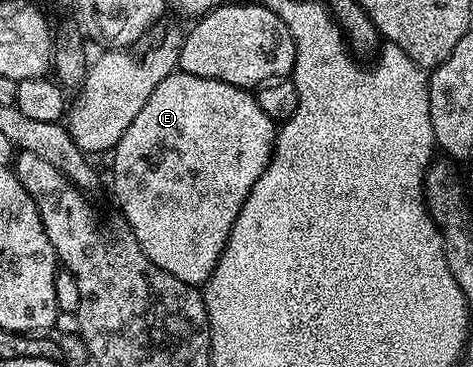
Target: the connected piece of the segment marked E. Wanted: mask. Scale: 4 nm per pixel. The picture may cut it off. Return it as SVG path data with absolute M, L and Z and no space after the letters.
M178 69L172 75L167 75L165 81L161 81L161 85L157 85L157 89L153 89L153 93L149 93L149 101L145 101L141 113L137 113L137 117L133 117L133 125L129 125L129 129L125 129L121 141L115 146L117 158L109 171L111 183L115 186L115 199L119 202L120 209L123 210L120 211L122 218L127 220L133 237L137 237L137 245L141 245L145 257L149 257L149 261L153 261L153 265L165 269L165 273L173 273L173 277L177 277L177 281L185 281L190 287L206 284L229 241L229 233L241 213L241 205L245 205L257 177L261 177L261 173L265 173L265 169L269 165L276 134L276 120L267 116L265 109L261 109L258 98L250 90L234 87L225 81L193 77Z

